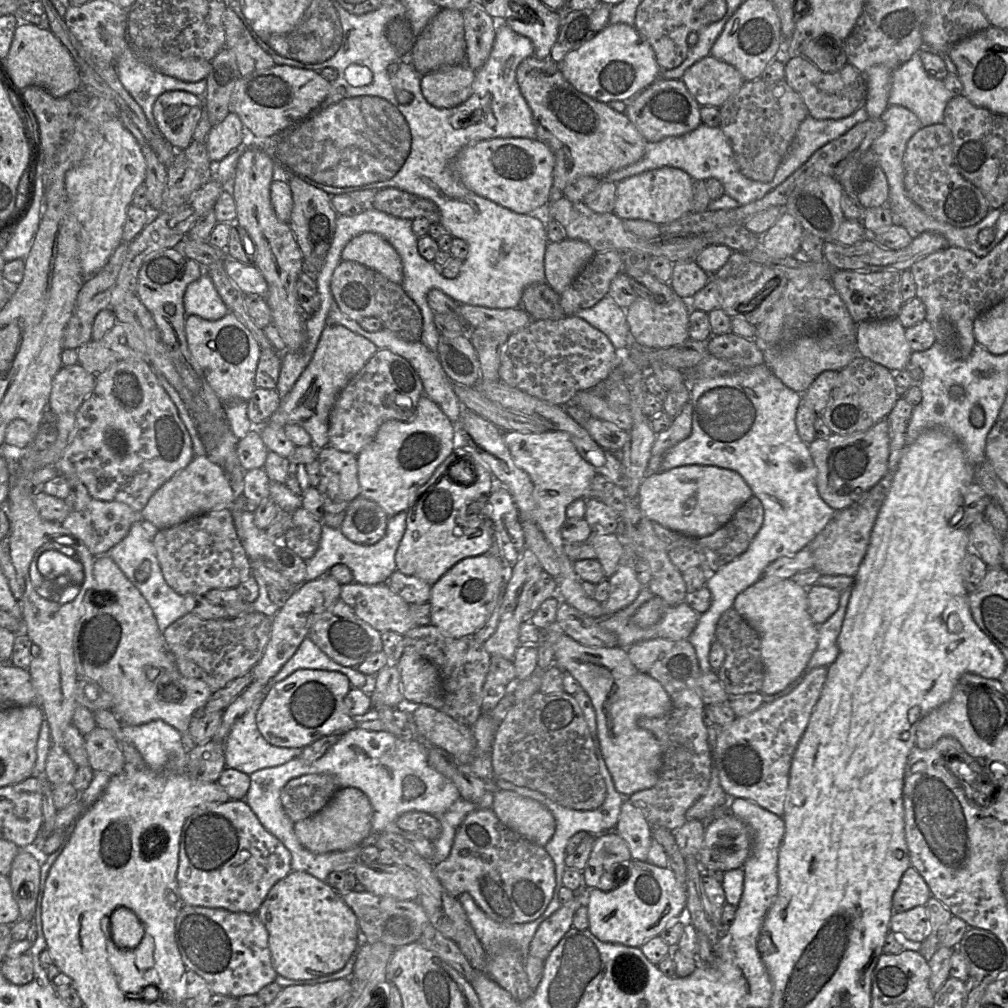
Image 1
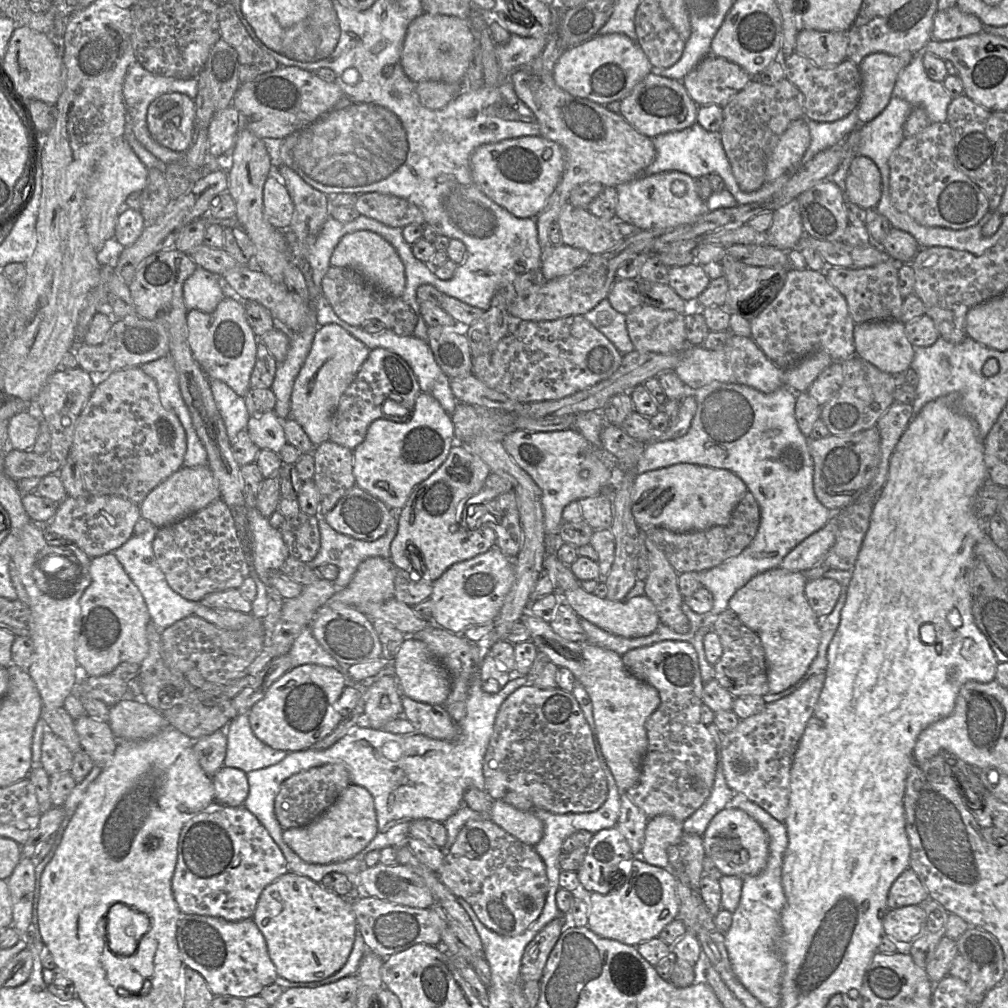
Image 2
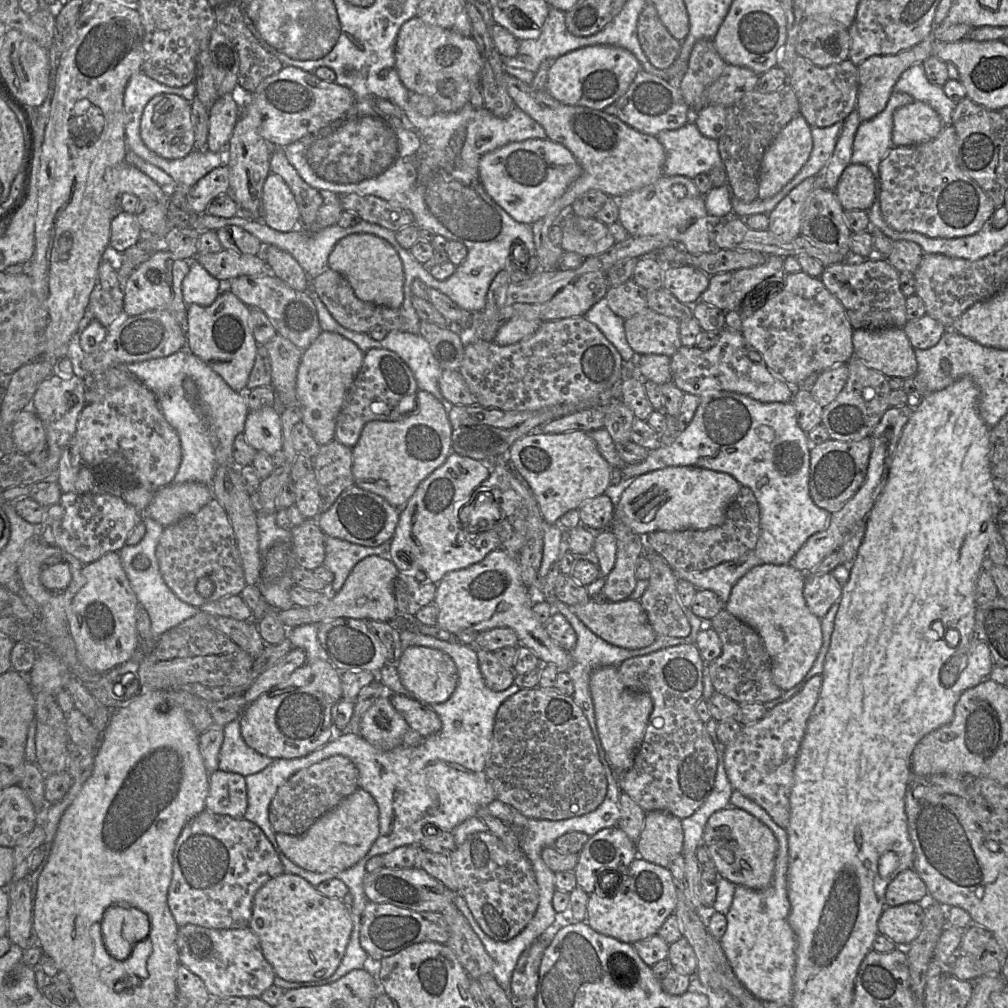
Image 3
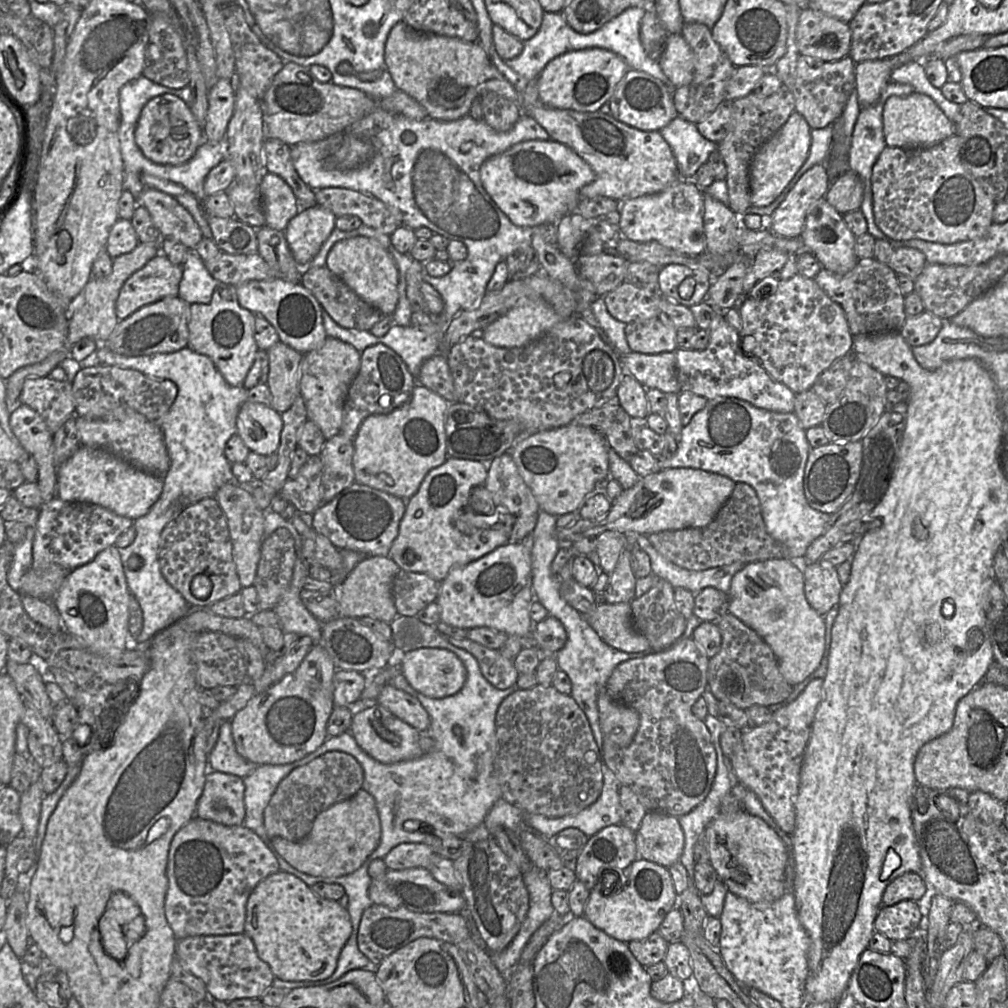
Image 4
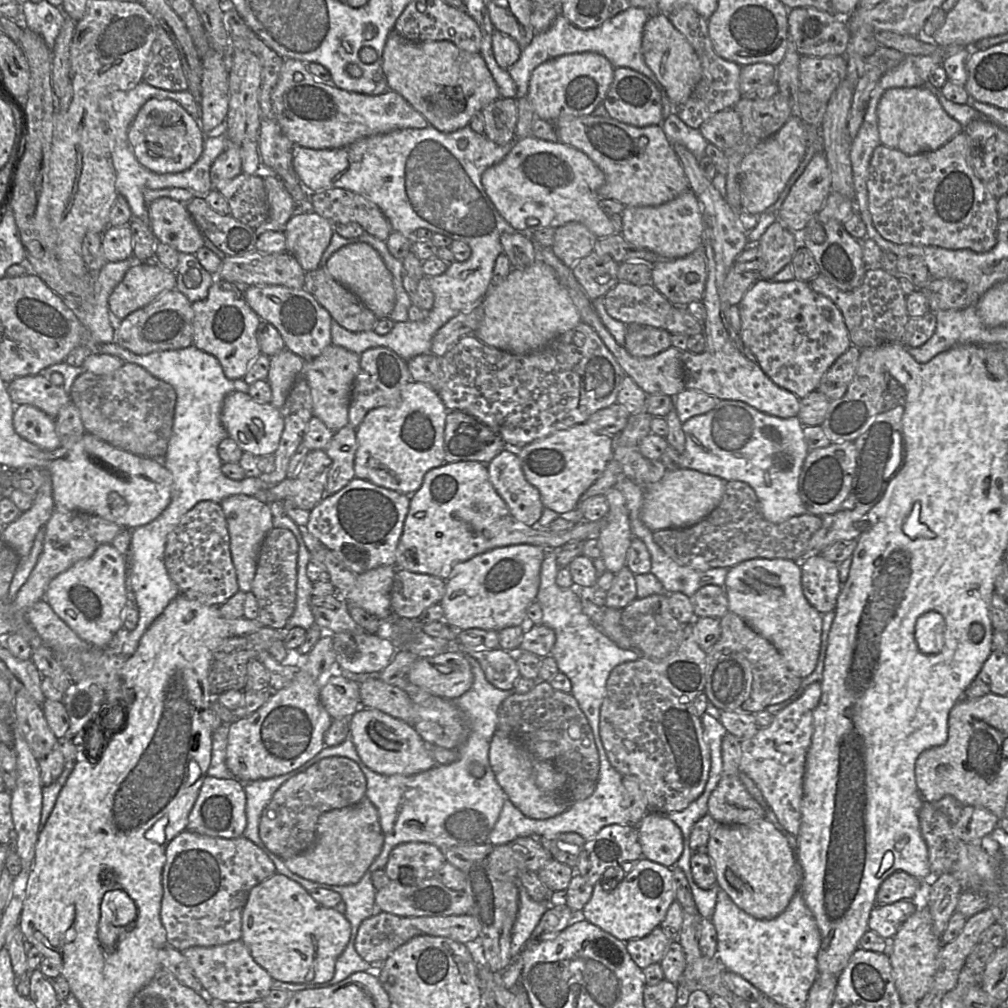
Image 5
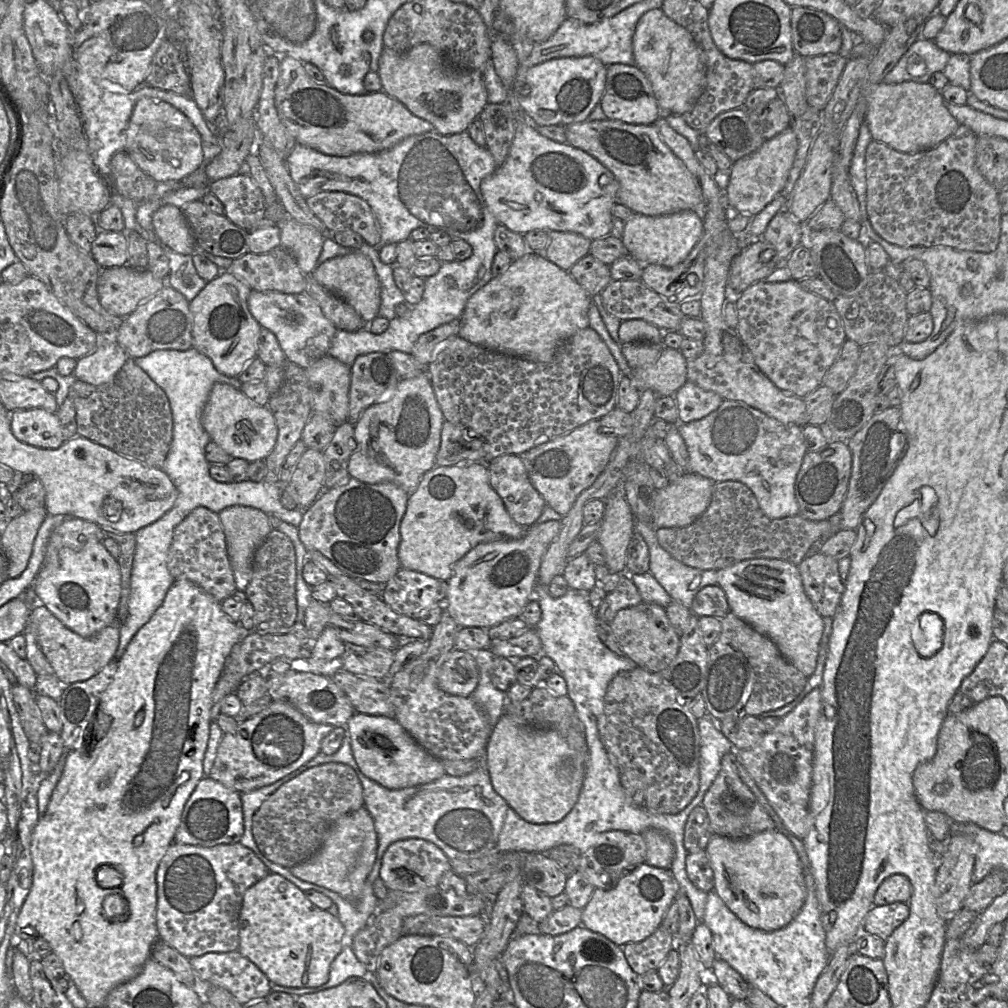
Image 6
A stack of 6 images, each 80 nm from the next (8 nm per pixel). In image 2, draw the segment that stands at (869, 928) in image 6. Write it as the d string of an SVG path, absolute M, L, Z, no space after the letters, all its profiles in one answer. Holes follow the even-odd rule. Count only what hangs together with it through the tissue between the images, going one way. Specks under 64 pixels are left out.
M921 905L888 909L882 920L884 934L893 941L912 943L922 932L925 918Z

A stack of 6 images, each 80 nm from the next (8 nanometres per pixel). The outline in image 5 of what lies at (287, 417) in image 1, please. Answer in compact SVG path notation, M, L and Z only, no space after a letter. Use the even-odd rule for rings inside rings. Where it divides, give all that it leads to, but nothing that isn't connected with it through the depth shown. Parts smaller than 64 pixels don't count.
M333 344L320 355L305 361L302 375L306 378L312 398L313 416L319 418L333 433L348 425L351 390L360 369L360 355Z

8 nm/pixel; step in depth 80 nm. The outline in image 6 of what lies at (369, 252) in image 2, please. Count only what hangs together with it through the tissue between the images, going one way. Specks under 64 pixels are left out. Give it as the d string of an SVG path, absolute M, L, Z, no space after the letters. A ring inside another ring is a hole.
M355 252L330 258L317 266L311 275L320 285L352 306L366 323L379 316L381 286L373 262L364 254Z

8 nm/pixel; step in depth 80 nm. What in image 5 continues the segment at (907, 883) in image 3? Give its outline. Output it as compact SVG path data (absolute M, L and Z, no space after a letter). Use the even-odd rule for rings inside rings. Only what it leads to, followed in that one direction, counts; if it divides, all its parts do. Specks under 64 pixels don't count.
M898 871L889 876L879 887L876 905L889 905L901 900L912 900L921 882L912 875Z

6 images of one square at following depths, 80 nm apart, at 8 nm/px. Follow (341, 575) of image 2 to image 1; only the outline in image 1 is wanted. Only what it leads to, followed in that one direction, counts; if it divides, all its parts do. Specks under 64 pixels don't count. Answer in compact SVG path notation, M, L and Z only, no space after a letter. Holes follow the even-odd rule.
M406 511L389 518L384 537L373 545L361 545L347 539L340 529L322 524L319 547L314 556L306 563L305 581L311 581L329 572L336 564L344 564L353 573L353 582L373 585L387 583L389 577L396 571L395 554L406 529Z

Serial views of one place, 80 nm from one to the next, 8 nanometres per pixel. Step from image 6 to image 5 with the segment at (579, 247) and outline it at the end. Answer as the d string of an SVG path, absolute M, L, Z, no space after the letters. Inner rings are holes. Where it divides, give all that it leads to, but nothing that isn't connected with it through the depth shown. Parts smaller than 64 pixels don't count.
M568 222L555 229L551 248L560 261L572 268L596 249L598 240L585 225Z

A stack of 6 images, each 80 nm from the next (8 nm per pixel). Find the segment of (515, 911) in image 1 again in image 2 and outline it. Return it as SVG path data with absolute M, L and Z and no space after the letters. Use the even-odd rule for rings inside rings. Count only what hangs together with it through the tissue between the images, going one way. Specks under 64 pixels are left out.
M490 818L468 822L458 833L439 868L438 877L456 897L468 902L478 919L491 931L506 937L524 932L538 919L548 893L546 867L533 846L522 843L495 824Z

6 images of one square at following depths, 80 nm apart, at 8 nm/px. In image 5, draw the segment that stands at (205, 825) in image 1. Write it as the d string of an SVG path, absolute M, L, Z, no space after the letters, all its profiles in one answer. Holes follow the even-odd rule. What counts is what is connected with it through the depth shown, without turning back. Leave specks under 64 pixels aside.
M185 829L166 848L162 871L163 897L160 918L166 930L167 945L179 951L190 947L211 947L240 940L242 912L251 889L276 873L268 855L243 835L235 839L210 837Z

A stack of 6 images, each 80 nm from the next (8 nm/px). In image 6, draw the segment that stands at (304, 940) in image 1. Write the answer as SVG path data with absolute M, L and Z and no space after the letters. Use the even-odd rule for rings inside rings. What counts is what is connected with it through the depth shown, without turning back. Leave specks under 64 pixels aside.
M270 873L249 887L239 914L238 951L253 962L272 984L293 988L313 988L329 979L330 966L342 950L344 926L327 910L315 906L305 893L286 878Z

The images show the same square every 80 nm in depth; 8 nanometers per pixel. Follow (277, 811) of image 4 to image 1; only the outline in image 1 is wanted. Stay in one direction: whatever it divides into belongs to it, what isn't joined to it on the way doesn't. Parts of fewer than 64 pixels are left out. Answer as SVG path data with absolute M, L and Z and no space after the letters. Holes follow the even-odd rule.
M305 774L288 781L280 799L285 813L296 823L321 811L340 789L335 775Z

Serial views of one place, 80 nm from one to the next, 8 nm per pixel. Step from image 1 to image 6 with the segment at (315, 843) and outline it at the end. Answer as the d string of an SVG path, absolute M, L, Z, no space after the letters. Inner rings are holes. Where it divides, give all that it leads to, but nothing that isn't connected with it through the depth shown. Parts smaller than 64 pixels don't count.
M363 806L340 817L330 827L320 850L309 860L292 867L290 872L302 881L337 893L348 901L356 901L377 856L378 838L374 820Z

